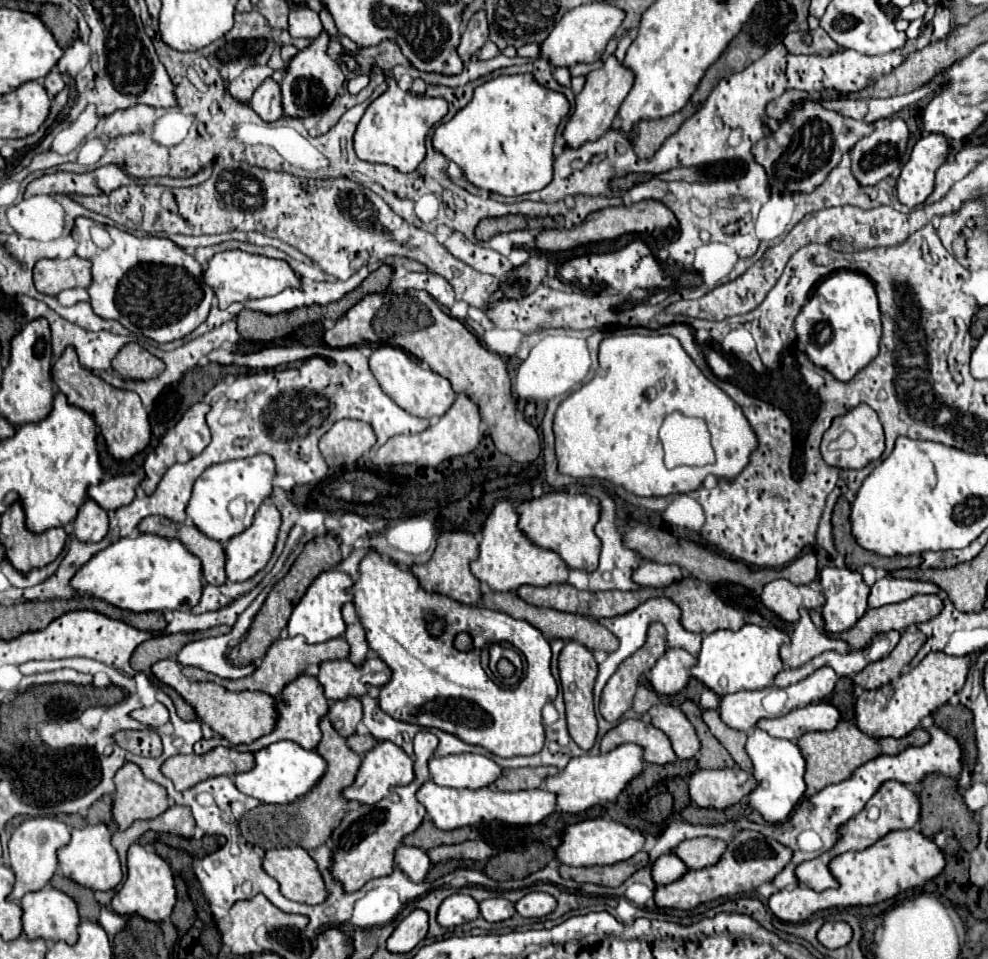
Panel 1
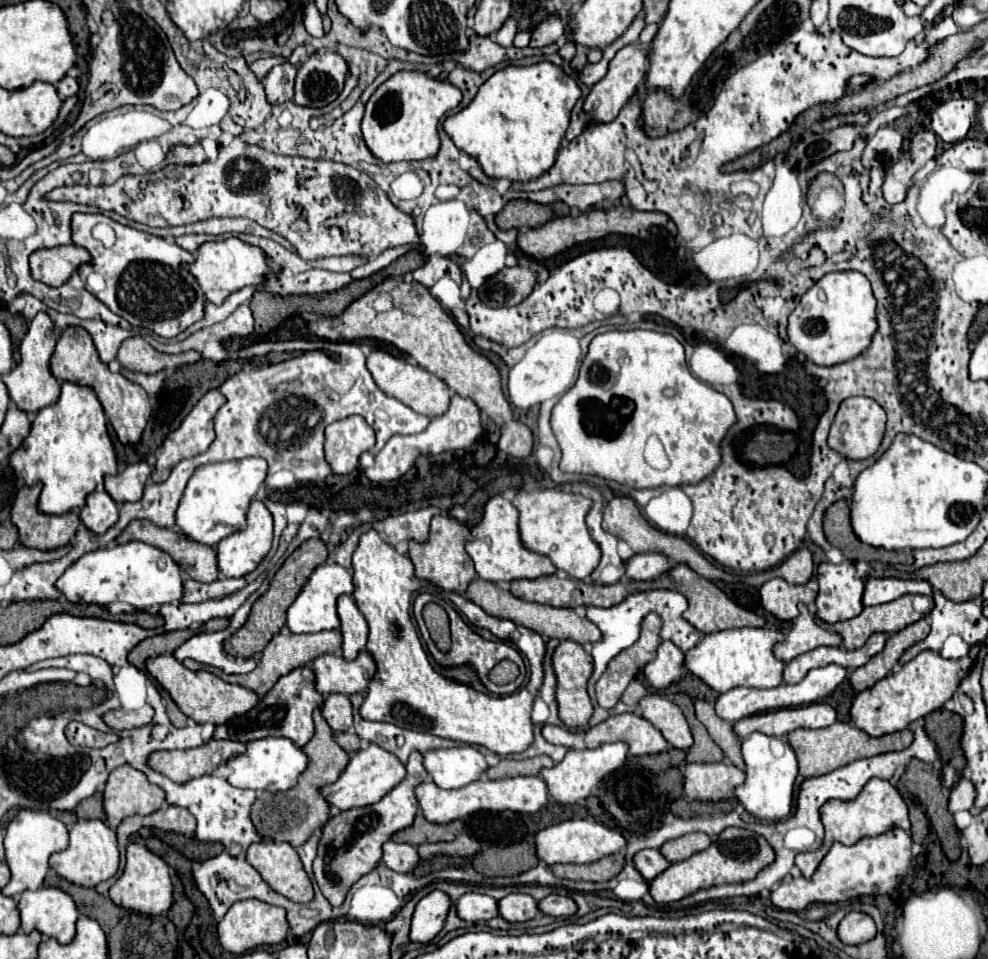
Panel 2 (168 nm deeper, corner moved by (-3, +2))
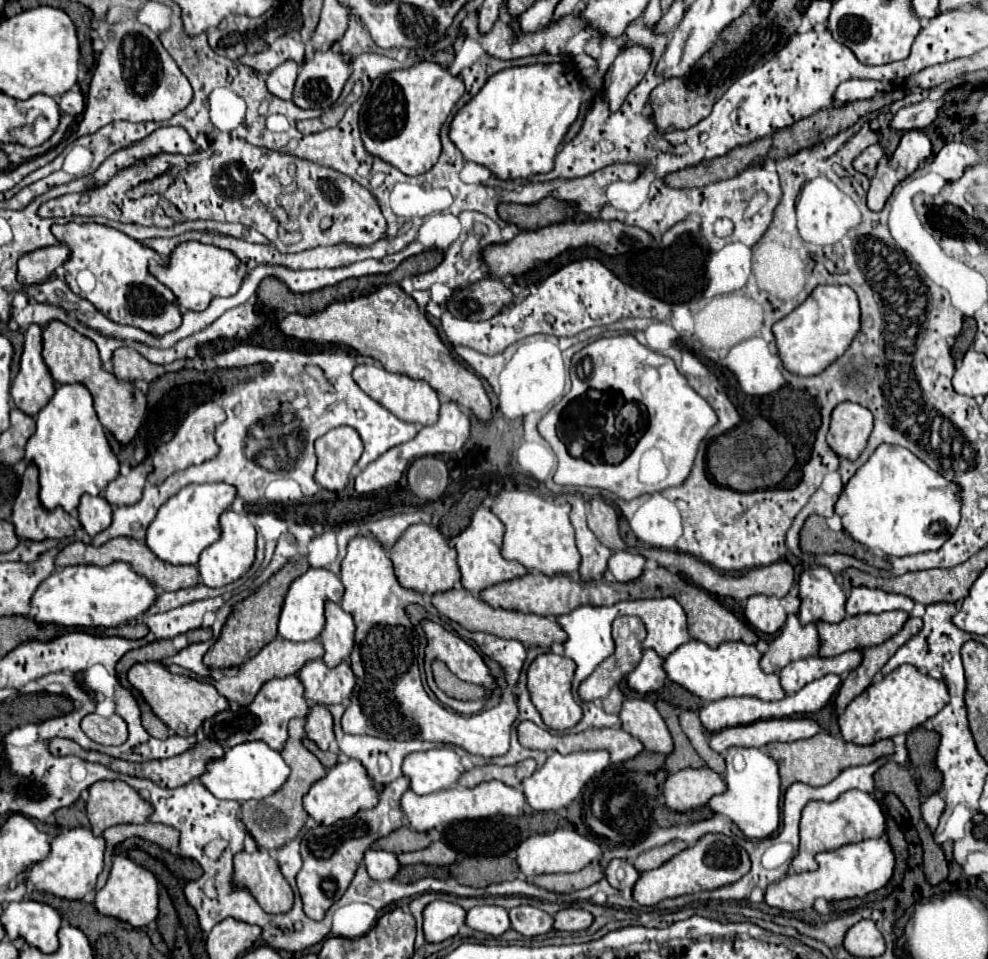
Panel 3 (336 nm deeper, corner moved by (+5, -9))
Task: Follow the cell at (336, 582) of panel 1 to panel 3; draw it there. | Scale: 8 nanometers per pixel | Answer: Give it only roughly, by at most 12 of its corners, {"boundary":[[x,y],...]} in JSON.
{"boundary":[[327,568],[295,578],[283,602],[279,634],[317,638],[325,600],[339,602],[343,584]]}

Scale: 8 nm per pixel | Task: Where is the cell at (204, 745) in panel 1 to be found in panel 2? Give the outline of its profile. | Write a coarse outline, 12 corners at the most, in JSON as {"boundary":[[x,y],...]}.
{"boundary":[[309,667],[281,677],[253,711],[217,727],[241,743],[305,747],[325,701]]}

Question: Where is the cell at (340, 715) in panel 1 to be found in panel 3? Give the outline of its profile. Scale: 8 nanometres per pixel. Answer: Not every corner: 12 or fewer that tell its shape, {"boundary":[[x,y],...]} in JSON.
{"boundary":[[325,706],[309,710],[305,734],[321,750],[335,742]]}

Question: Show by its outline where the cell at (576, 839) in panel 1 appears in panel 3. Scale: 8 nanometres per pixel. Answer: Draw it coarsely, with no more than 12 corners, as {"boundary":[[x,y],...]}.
{"boundary":[[575,830],[533,834],[517,848],[525,878],[577,872],[601,846]]}

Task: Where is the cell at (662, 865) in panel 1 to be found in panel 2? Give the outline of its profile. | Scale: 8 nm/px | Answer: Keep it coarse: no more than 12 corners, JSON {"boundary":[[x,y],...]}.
{"boundary":[[657,849],[635,855],[639,873],[653,881],[671,863]]}

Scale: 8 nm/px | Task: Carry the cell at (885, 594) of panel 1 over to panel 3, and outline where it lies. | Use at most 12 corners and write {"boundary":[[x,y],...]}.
{"boundary":[[867,586],[851,588],[847,616],[913,610],[913,600]]}

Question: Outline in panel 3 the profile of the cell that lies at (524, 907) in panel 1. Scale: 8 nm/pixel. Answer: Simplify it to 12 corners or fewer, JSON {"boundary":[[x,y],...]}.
{"boundary":[[565,908],[555,916],[555,930],[587,930],[593,914]]}

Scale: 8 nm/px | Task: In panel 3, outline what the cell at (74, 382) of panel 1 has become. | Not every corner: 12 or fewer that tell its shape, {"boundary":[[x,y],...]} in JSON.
{"boundary":[[59,320],[43,330],[57,384],[85,384],[121,444],[145,418],[133,382],[103,370],[93,340]]}

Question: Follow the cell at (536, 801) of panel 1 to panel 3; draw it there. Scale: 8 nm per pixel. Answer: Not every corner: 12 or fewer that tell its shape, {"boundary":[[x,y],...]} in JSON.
{"boundary":[[497,780],[451,786],[401,808],[413,830],[457,820],[519,816],[525,796]]}

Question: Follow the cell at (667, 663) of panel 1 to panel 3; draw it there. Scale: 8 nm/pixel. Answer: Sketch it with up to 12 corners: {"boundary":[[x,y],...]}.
{"boundary":[[655,650],[627,674],[631,690],[647,694],[667,680],[663,658]]}

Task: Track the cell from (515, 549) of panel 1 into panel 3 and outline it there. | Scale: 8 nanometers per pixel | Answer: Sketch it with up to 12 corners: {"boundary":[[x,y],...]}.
{"boundary":[[479,506],[451,538],[461,584],[481,590],[525,574],[501,556],[503,522]]}

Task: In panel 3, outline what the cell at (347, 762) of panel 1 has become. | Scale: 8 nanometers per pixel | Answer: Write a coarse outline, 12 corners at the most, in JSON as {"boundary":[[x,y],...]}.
{"boundary":[[305,718],[281,750],[291,768],[277,794],[241,802],[257,848],[277,850],[309,818],[301,800],[327,772],[305,746]]}

